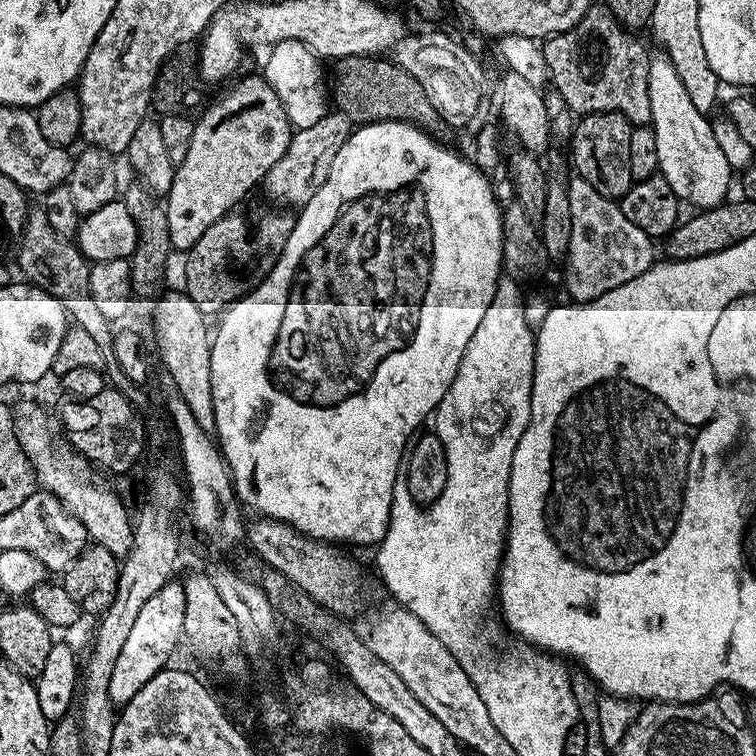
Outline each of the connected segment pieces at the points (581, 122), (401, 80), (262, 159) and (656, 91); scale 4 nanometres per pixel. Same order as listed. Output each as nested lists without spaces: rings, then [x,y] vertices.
[[[590,112],[581,115],[572,129],[571,167],[575,175],[594,186],[598,194],[613,201],[619,201],[634,183],[630,174],[630,134],[633,127],[626,117],[617,112]]]
[[[348,55],[339,57],[333,64],[333,105],[353,125],[407,120],[429,134],[439,133],[439,128],[442,128],[439,110],[427,97],[421,77],[412,77],[390,58],[382,56]]]
[[[256,74],[238,81],[225,96],[218,97],[211,104],[212,101],[195,117],[190,151],[186,153],[186,158],[182,158],[182,162],[176,165],[172,185],[163,201],[169,222],[169,242],[180,254],[187,253],[188,249],[194,246],[194,242],[198,242],[198,238],[202,238],[202,234],[206,234],[206,230],[210,230],[210,226],[218,222],[218,218],[227,216],[255,184],[257,187],[263,181],[270,166],[274,166],[274,162],[278,162],[278,158],[286,154],[286,146],[290,146],[292,141],[293,124],[288,120],[278,94],[263,75]]]
[[[663,54],[653,55],[648,62],[648,85],[650,86],[650,114],[652,122],[650,127],[658,138],[658,162],[660,163],[659,175],[670,182],[670,190],[685,205],[693,204],[693,209],[707,210],[717,208],[719,204],[729,199],[728,187],[734,184],[734,169],[726,162],[718,141],[714,139],[711,119],[705,113],[699,112],[690,102],[690,94],[686,94],[686,86],[682,86],[682,78],[678,78],[678,70]]]

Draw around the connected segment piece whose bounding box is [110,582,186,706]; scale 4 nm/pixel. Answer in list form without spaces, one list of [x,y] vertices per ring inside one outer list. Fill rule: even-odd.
[[[170,582],[153,594],[142,606],[126,643],[122,646],[122,654],[118,654],[118,663],[114,666],[114,674],[110,677],[110,698],[113,704],[123,706],[164,668],[169,667],[172,651],[184,640],[184,619],[186,618],[186,594],[180,582]]]

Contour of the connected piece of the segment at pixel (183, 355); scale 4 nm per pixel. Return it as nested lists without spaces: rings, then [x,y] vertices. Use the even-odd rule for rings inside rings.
[[[168,292],[155,301],[152,308],[152,336],[156,339],[156,352],[172,379],[175,395],[181,396],[190,406],[190,412],[198,421],[198,426],[208,433],[216,429],[214,418],[214,398],[212,397],[212,336],[206,313],[198,310],[187,292]]]

